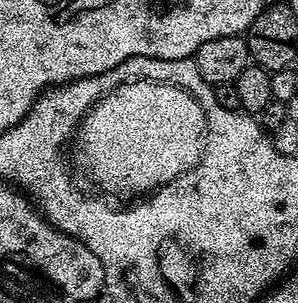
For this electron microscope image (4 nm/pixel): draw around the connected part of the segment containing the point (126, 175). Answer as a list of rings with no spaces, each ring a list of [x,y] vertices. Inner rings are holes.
[[[136,78],[112,88],[86,115],[73,136],[75,159],[108,196],[143,197],[184,175],[203,156],[207,114],[185,89]]]

